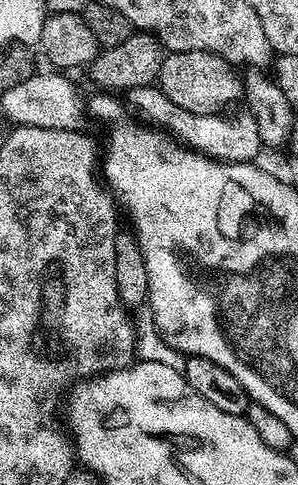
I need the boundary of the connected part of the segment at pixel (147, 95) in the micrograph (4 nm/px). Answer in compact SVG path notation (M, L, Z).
M156 85L137 87L135 90L127 92L126 99L134 108L138 109L144 120L162 125L176 137L174 139L177 142L215 162L251 162L256 159L255 156L259 149L262 149L259 131L255 128L254 119L251 118L249 112L240 111L230 117L224 113L217 115L191 113L169 100L162 89Z

